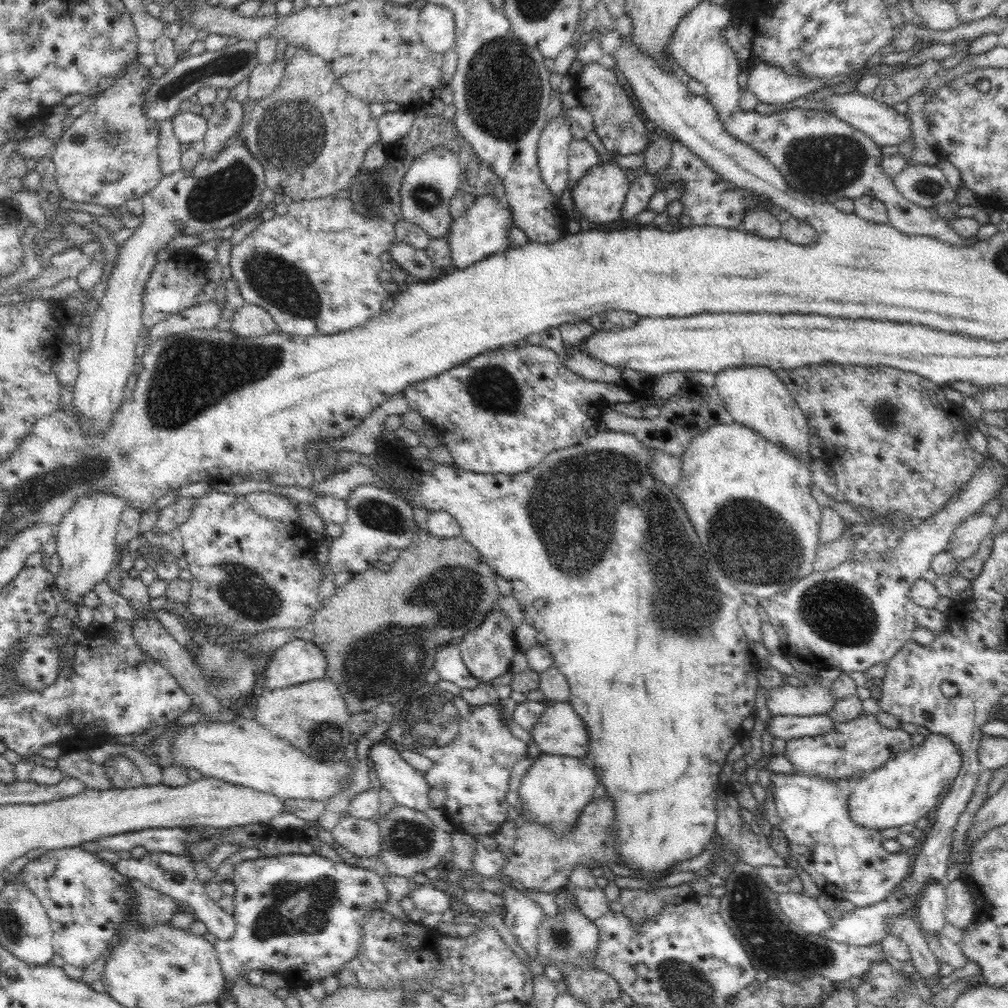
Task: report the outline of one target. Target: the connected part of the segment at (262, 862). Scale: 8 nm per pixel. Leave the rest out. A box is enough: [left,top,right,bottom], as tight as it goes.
[213,853,390,1005]

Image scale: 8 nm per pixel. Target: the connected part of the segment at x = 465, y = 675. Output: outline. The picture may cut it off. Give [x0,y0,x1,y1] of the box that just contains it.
[434,643,486,690]

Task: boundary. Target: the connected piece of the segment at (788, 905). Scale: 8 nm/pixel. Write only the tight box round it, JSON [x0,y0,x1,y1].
[778,894,835,936]

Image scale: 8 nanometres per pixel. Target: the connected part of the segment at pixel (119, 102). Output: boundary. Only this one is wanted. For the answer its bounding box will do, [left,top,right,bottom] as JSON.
[50,60,163,206]

